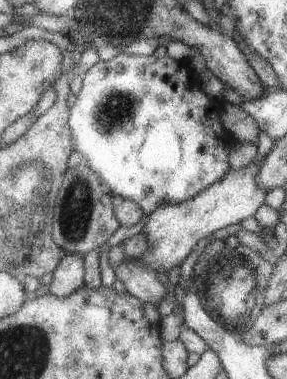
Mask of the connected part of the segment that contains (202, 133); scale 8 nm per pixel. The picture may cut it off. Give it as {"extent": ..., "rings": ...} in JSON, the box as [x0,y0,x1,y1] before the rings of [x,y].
{"extent":[69,51,239,215],"rings":[[[120,51],[111,60],[94,64],[85,73],[76,97],[69,117],[75,149],[83,160],[88,157],[92,169],[111,189],[112,195],[134,200],[144,208],[146,215],[154,213],[160,206],[194,199],[229,174],[228,153],[239,141],[220,121],[227,103],[203,91],[189,60],[177,60],[168,54],[156,58],[154,55],[139,56]]]}

